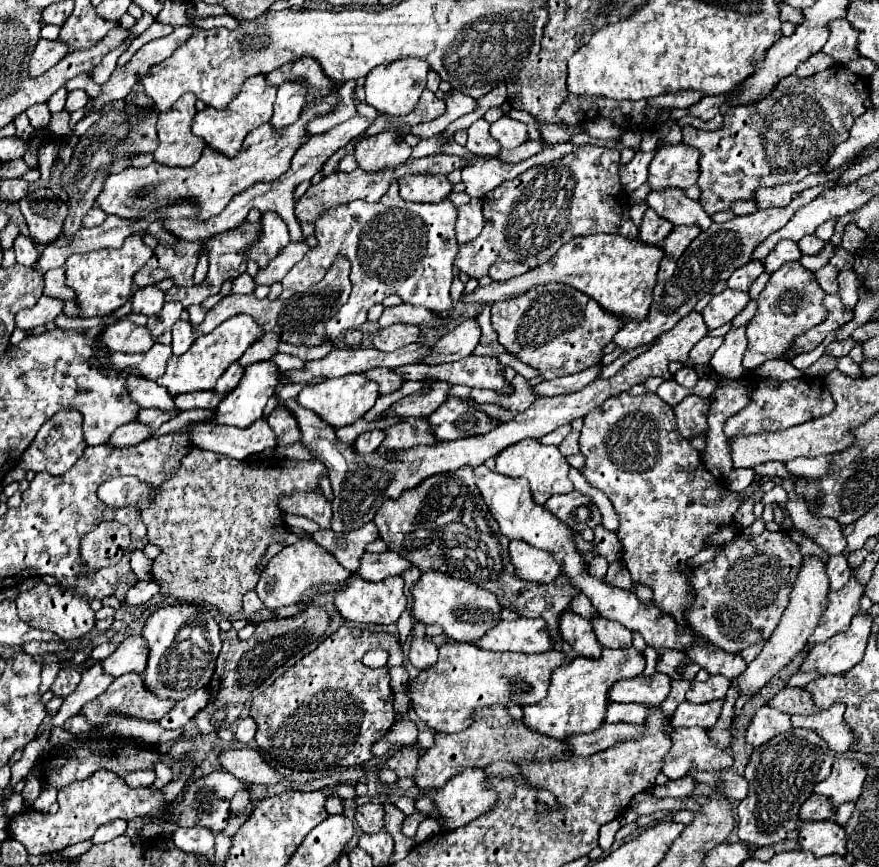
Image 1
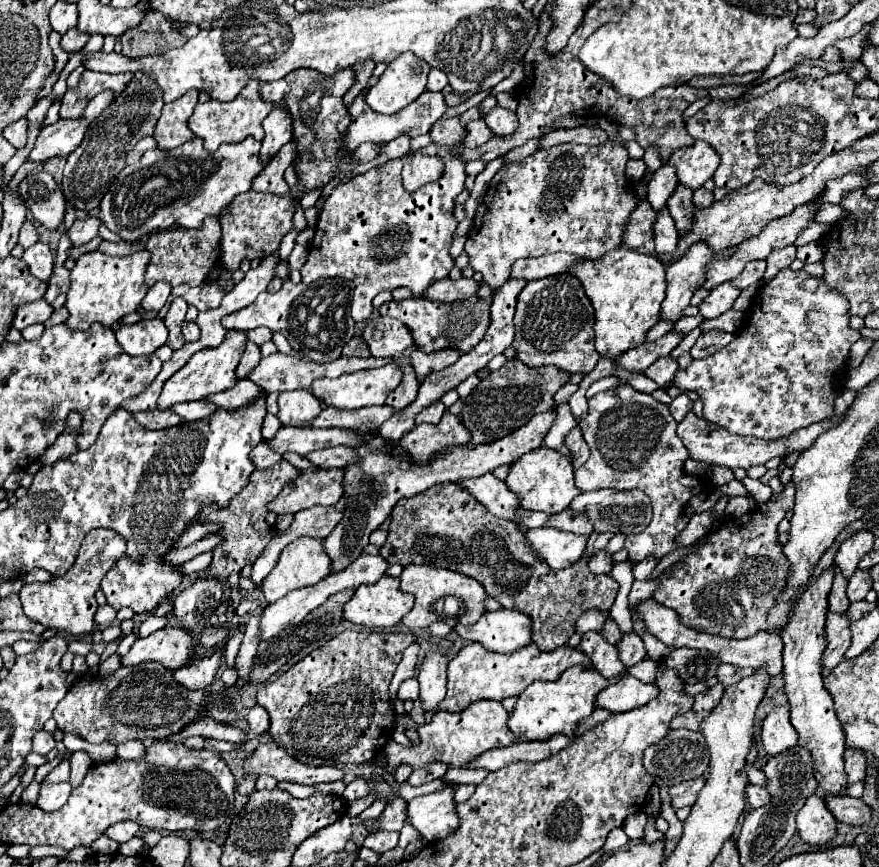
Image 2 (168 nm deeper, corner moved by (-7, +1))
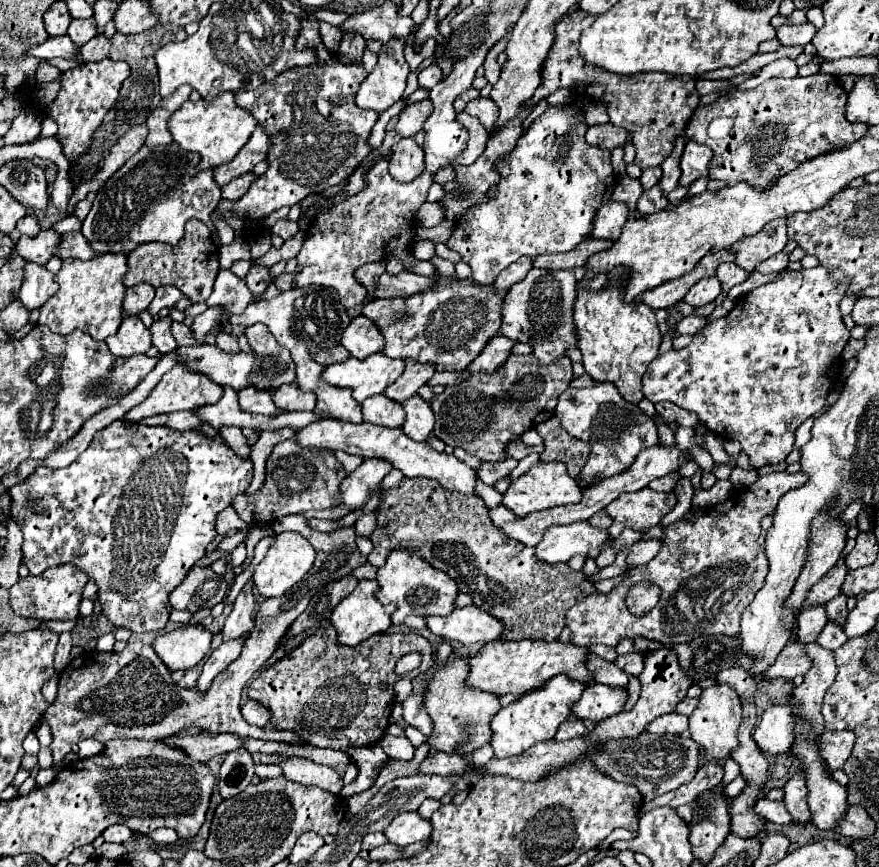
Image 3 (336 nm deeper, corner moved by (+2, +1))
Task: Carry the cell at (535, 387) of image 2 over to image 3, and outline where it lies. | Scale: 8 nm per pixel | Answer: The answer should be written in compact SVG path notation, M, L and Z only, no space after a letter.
M511 355L505 369L491 375L471 375L467 381L445 387L441 395L431 399L435 415L433 435L447 447L463 447L469 455L477 455L483 461L503 461L507 459L505 449L511 439L521 437L527 429L553 417L557 397L569 387L571 377L569 357L541 365L533 355Z

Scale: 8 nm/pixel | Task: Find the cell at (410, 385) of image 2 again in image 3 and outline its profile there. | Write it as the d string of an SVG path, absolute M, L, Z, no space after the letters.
M383 393L365 399L361 407L363 407L363 421L367 423L381 427L401 427L405 423L405 411L401 403L385 399Z

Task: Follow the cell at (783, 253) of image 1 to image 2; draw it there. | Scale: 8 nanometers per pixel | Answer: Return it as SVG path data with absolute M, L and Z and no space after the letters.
M788 245L788 247L780 247L780 249L772 249L770 257L766 259L768 267L766 267L766 273L764 273L764 281L770 281L774 279L774 275L784 269L784 267L790 267L790 263L796 259L796 247L794 245Z

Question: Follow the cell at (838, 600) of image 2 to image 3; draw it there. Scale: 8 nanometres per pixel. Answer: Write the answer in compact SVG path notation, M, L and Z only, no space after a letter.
M813 607L797 615L797 643L817 641L821 629L827 625L825 607Z

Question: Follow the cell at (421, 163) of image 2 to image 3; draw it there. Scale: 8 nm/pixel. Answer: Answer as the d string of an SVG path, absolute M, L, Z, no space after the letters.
M403 137L389 159L389 173L397 181L413 181L423 169L423 149L413 137Z

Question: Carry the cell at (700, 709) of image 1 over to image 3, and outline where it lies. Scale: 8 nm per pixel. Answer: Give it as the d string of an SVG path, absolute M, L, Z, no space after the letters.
M677 713L661 715L655 721L651 721L645 727L645 731L649 731L649 733L683 733L683 731L687 731L687 717L677 715Z

